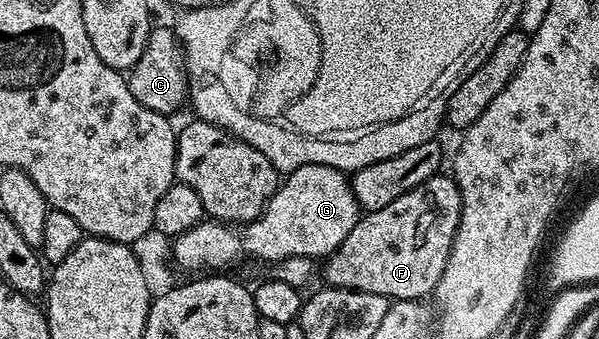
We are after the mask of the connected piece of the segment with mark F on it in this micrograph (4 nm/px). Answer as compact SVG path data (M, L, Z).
M446 172L433 174L424 184L404 192L404 196L396 196L384 208L359 217L352 232L325 259L325 285L372 292L400 301L433 295L448 264L461 215L462 197L453 177Z

